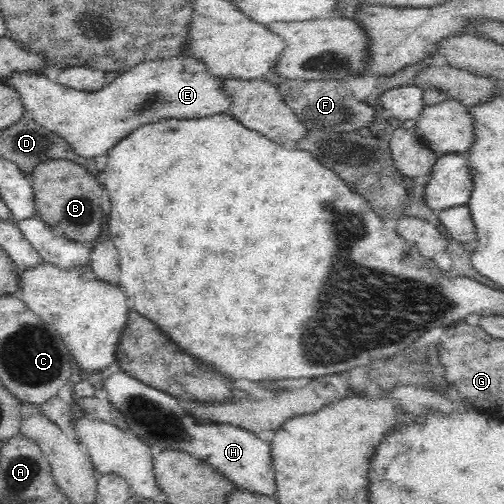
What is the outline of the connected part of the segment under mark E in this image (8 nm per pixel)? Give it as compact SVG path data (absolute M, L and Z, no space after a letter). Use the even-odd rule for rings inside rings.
M181 54L164 60L144 61L132 68L123 70L120 75L104 88L92 92L70 88L57 80L50 80L45 73L14 72L12 76L2 79L8 86L20 93L20 101L26 111L30 112L40 126L55 132L60 139L66 140L72 151L78 156L93 159L104 156L120 142L130 136L132 131L145 124L158 122L162 119L201 119L218 113L225 113L230 108L230 99L222 91L222 82L226 78L214 77L206 71L204 63L198 59Z

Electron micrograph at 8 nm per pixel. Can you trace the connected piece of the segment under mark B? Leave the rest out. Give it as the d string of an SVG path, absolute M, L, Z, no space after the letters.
M66 159L44 160L32 170L29 177L35 210L56 236L65 236L79 243L99 237L103 217L100 202L104 186L84 166Z

